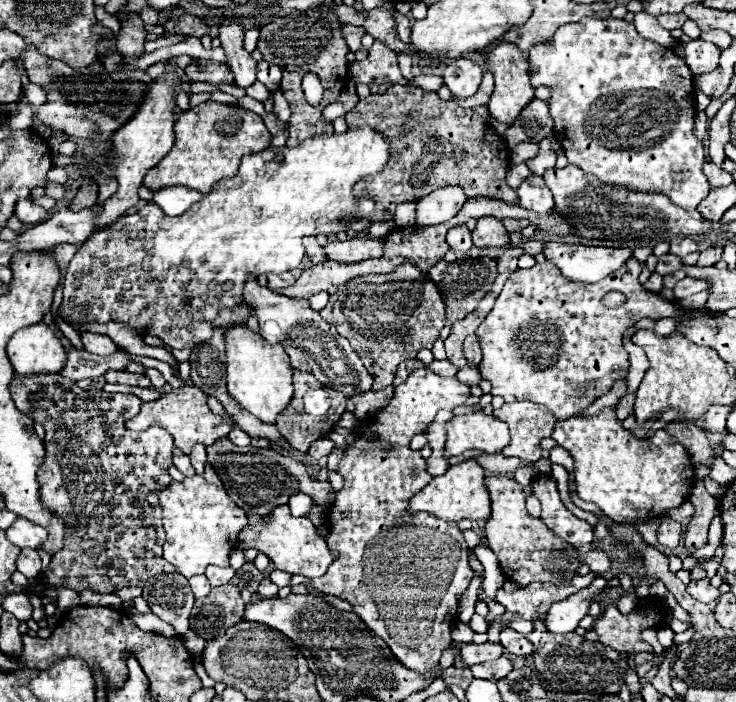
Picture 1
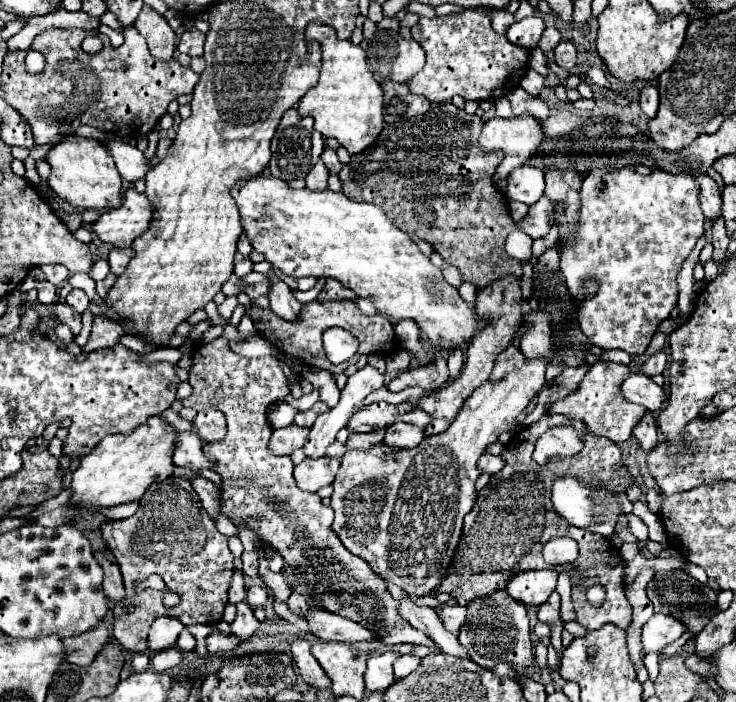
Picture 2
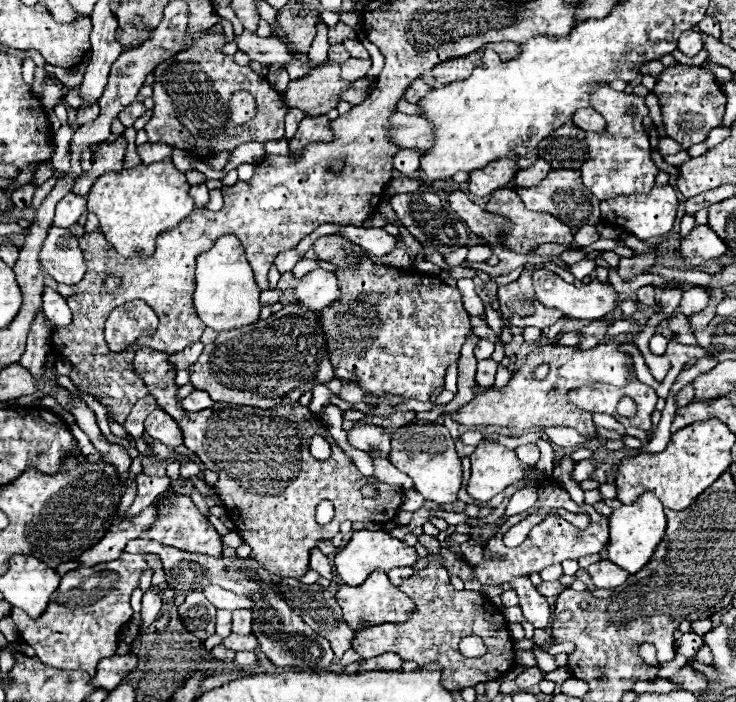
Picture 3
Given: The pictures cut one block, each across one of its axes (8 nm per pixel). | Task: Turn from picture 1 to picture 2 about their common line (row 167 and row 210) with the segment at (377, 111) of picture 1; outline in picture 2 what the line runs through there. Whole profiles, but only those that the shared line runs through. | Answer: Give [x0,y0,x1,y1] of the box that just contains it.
[338,102,522,288]

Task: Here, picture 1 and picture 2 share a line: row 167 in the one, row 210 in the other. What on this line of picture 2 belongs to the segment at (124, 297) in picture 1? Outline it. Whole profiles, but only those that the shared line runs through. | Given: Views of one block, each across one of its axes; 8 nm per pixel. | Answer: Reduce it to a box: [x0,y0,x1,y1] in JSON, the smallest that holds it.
[232,176,488,348]

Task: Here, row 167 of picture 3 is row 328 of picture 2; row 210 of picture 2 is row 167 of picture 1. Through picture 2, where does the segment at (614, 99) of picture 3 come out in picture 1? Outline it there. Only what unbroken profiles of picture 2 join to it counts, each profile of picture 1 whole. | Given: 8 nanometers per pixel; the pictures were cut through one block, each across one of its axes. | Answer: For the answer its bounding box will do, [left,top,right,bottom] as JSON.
[530,18,710,212]

